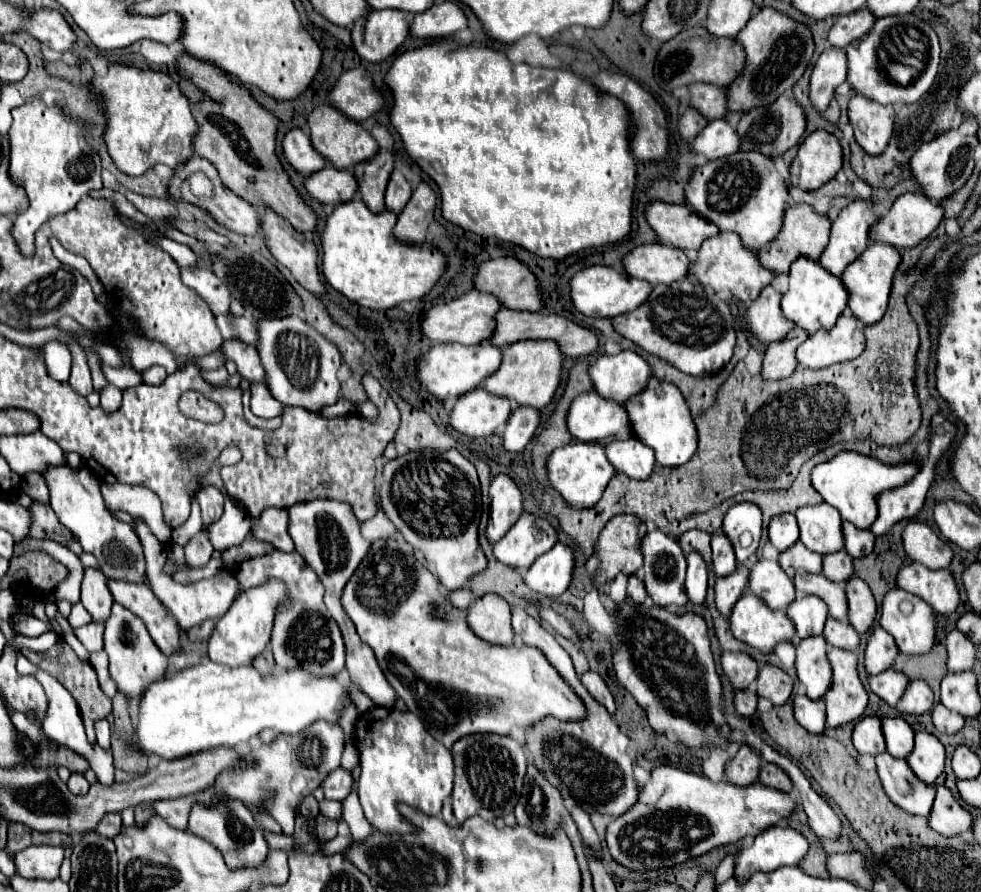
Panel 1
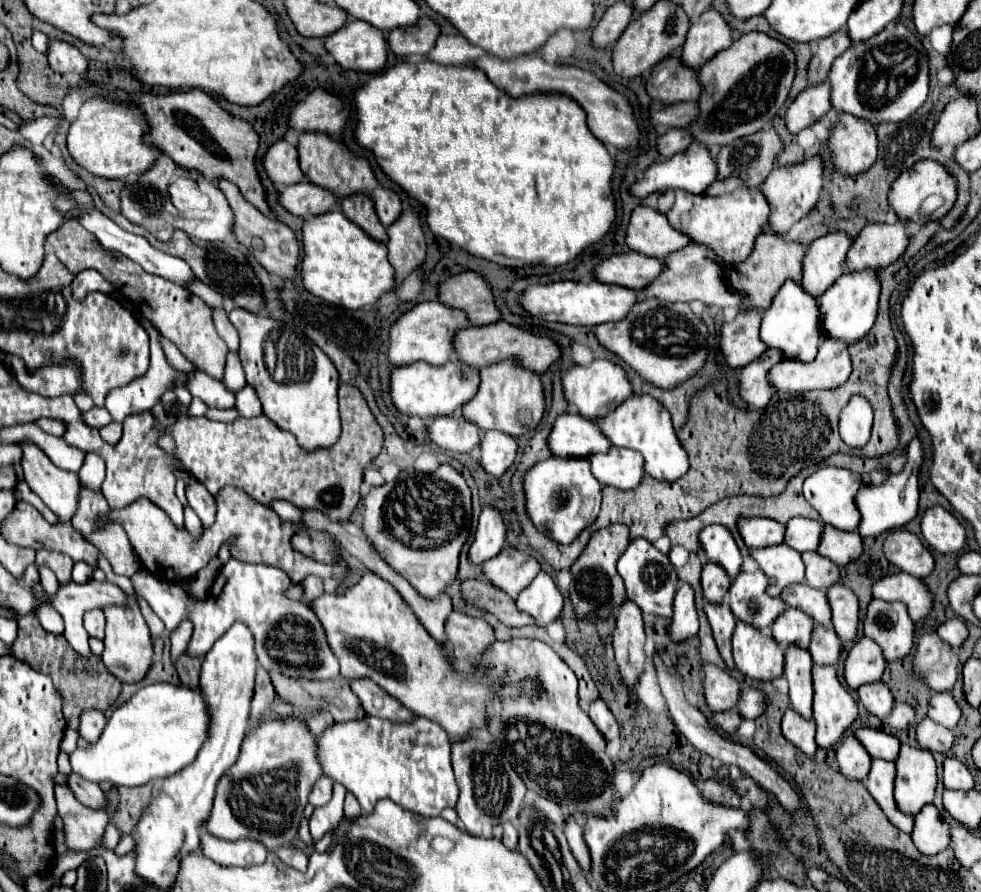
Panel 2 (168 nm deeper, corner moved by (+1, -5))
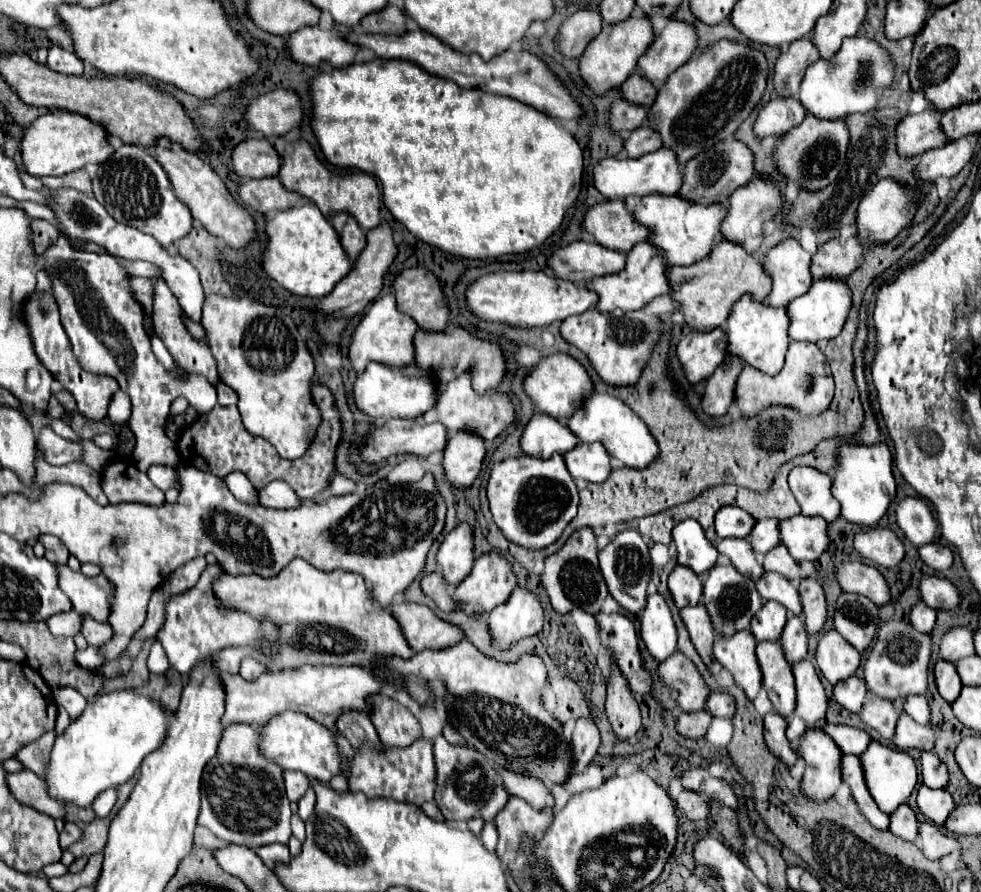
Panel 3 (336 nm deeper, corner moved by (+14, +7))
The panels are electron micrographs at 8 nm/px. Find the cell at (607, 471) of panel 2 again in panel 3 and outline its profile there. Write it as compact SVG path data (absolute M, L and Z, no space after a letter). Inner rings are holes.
M577 444L571 452L563 454L565 458L565 466L569 468L569 474L577 480L577 478L583 478L587 482L605 482L609 472L611 472L611 460L609 460L609 454L605 452L605 448L601 448L601 444Z

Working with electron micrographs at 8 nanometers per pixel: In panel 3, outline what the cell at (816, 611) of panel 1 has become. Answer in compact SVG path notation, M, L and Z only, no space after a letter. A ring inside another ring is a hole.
M765 602L763 608L751 620L751 634L757 642L773 642L781 636L785 620L787 612L785 608L781 608L781 604Z

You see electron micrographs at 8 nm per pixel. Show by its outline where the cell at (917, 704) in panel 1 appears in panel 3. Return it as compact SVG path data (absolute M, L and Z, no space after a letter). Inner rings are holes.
M875 698L865 700L859 716L869 728L877 730L885 740L893 738L893 728L899 716L895 712L895 706L889 700L875 700Z

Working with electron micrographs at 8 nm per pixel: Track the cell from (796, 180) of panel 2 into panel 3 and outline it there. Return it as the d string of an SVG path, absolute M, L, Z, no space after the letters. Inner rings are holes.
M753 178L745 188L729 196L727 214L721 222L721 236L743 244L747 236L763 234L763 220L773 220L781 210L781 194L769 180Z

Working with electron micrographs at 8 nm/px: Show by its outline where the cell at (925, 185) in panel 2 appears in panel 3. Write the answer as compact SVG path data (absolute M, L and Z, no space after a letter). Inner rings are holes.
M881 180L881 184L877 184L877 188L873 188L873 192L869 192L869 196L865 196L865 200L861 200L859 208L857 208L857 240L863 246L877 246L877 244L887 244L889 240L893 240L905 226L911 224L915 208L917 208L917 190L915 188L905 188L905 192L901 192L901 188L897 188L897 184L893 184L893 180Z

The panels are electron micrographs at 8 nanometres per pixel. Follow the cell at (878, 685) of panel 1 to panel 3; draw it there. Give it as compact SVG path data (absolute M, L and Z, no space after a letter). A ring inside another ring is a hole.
M849 676L833 686L833 698L849 712L859 712L861 704L865 702L865 696L865 682L857 676Z

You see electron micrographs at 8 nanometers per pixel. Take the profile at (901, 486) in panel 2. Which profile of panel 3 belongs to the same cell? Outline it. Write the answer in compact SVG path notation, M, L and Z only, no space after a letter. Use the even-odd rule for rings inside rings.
M841 444L835 450L837 466L833 476L831 494L841 504L841 516L847 522L859 526L875 526L887 512L891 500L895 498L895 478L891 472L893 458L887 444Z

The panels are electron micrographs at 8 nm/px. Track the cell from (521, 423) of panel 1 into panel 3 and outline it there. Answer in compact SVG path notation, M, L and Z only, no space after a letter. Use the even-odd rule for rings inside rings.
M455 432L447 438L443 454L443 474L451 488L469 488L477 478L485 458L485 442L467 432Z

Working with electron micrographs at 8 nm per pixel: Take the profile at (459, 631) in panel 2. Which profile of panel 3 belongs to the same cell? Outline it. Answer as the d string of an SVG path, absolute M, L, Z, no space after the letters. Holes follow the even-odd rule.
M401 602L393 604L389 612L399 622L401 632L413 652L421 652L425 648L441 650L463 640L463 632L459 628L439 620L427 606Z

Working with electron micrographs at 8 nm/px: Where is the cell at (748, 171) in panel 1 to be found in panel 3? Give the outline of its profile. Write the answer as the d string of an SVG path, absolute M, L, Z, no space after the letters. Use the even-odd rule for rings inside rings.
M643 196L633 210L633 218L651 230L649 242L663 250L669 266L689 266L703 260L719 238L717 228L721 216L725 216L725 204L695 206L677 196Z

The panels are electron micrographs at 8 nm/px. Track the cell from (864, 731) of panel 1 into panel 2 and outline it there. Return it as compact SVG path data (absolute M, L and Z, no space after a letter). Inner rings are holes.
M854 734L838 744L836 760L840 764L840 772L850 780L862 780L872 766L872 756Z

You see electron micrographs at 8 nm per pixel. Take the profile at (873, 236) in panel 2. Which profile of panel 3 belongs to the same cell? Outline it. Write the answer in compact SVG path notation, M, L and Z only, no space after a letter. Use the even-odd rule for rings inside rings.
M851 236L843 246L839 238L833 238L819 246L817 254L811 260L811 276L813 280L847 278L863 258L863 248L857 244L857 238Z

